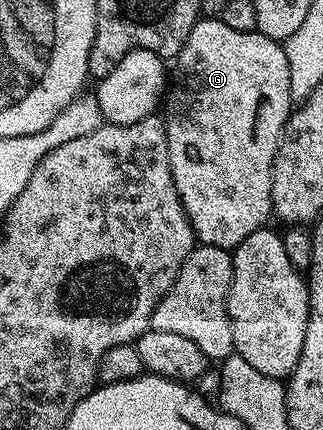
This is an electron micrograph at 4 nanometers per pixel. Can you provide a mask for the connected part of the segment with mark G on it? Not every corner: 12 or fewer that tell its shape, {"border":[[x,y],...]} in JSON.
{"border":[[196,22],[165,98],[204,246],[273,214],[293,109],[283,46]]}

